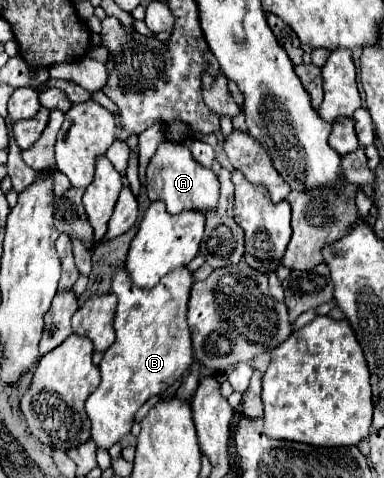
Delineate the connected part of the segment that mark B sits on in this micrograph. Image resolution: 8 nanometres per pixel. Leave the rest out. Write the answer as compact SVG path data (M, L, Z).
M120 267L112 279L112 291L118 297L118 311L114 317L116 341L104 351L100 363L102 383L86 401L86 415L92 423L90 439L98 449L110 449L120 443L132 429L138 409L154 395L166 393L178 377L192 365L192 341L186 323L186 307L190 287L194 283L192 273L176 269L156 285L156 289L136 289L124 267Z

